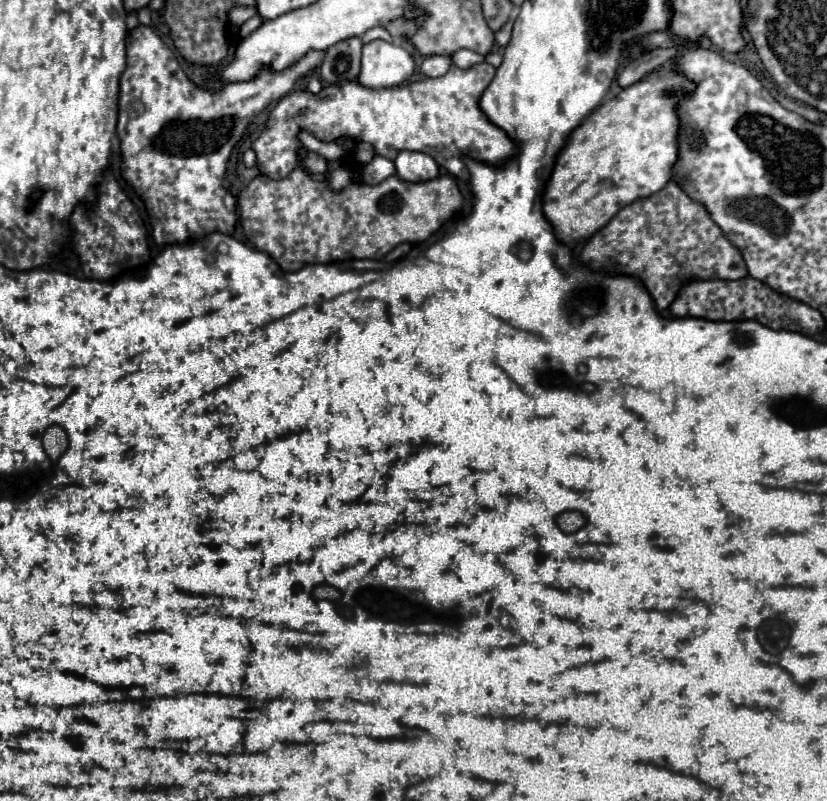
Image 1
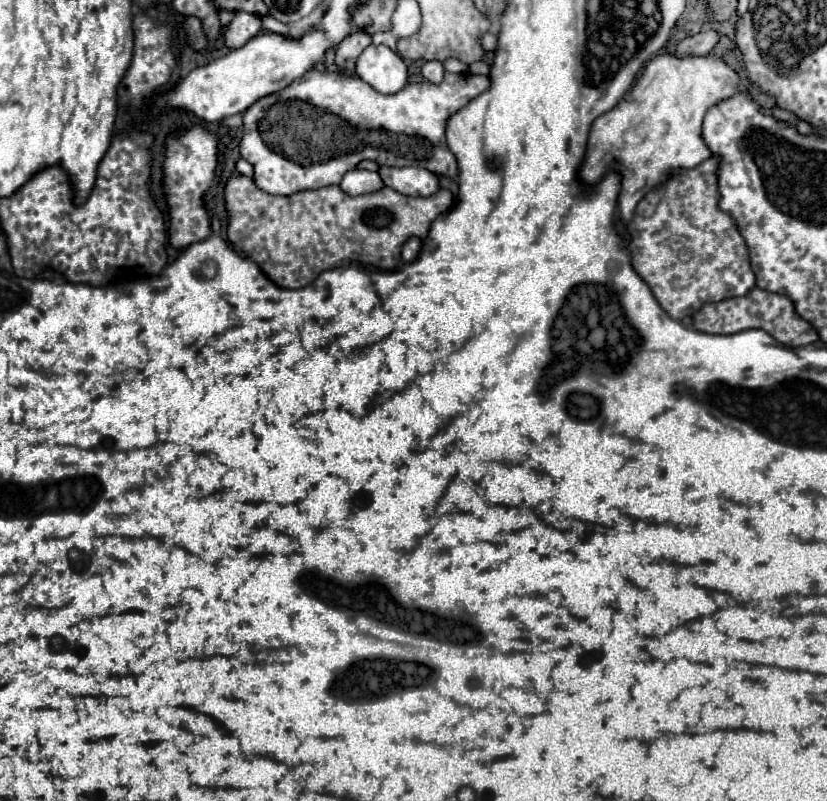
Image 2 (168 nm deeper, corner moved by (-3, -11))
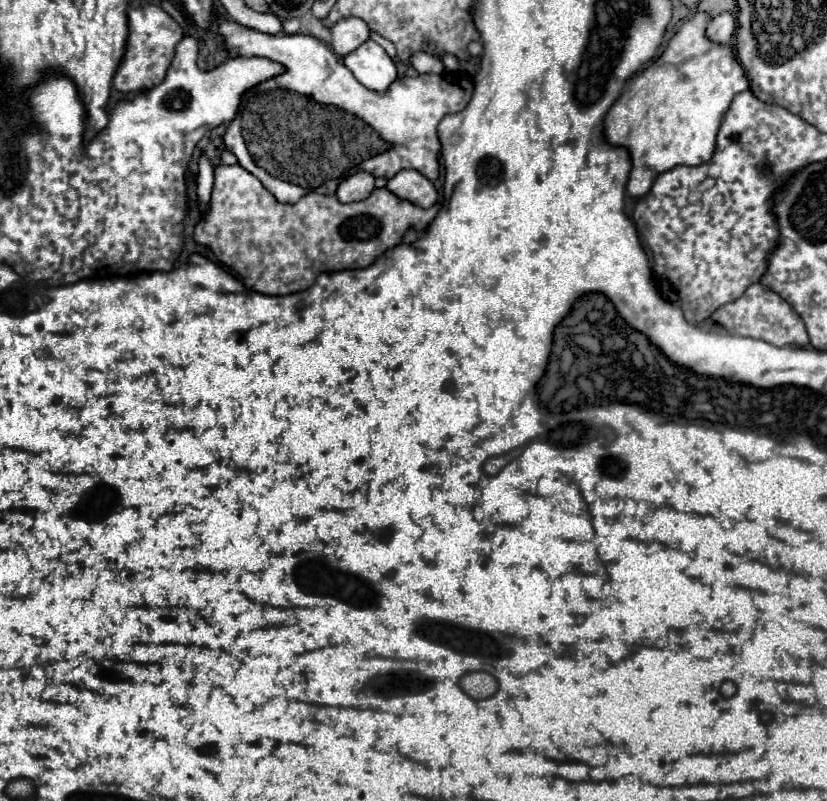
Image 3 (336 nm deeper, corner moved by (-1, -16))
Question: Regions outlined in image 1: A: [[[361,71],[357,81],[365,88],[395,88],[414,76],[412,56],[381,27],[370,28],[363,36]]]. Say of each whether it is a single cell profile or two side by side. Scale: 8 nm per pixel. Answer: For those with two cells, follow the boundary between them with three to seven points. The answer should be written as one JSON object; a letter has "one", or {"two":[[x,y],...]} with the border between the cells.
{"A":{"two":[[394,42],[373,39],[363,45]]}}

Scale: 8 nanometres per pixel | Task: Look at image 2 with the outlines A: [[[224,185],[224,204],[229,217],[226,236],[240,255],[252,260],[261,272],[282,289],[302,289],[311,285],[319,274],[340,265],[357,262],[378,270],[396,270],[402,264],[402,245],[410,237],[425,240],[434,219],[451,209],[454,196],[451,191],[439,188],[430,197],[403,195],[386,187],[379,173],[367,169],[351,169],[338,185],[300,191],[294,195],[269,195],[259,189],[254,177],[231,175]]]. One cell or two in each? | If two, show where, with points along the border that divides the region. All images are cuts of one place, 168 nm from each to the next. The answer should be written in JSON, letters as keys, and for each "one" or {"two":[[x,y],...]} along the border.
{"A":{"two":[[337,186],[344,192],[352,195],[371,192],[380,186],[384,186]]}}

